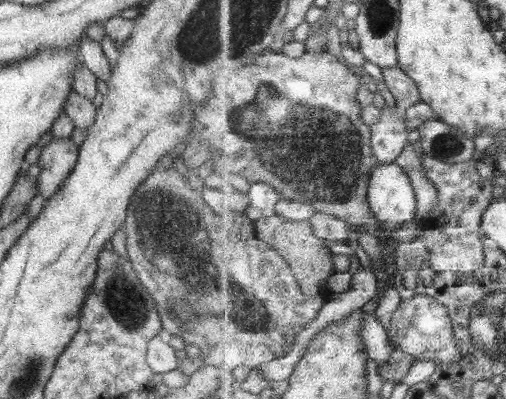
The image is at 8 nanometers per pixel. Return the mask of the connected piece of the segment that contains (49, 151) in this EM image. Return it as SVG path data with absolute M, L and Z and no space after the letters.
M52 138L48 143L42 147L38 160L38 167L40 167L40 174L36 179L36 193L42 195L43 203L46 203L50 196L58 191L58 187L62 185L62 181L66 179L66 175L72 171L72 167L77 159L76 144L70 139Z

